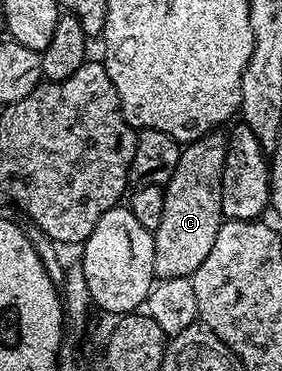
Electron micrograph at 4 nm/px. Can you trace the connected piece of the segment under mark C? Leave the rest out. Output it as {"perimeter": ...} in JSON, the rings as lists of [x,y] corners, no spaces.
{"perimeter":[[[213,132],[181,149],[174,176],[163,187],[162,224],[152,235],[157,279],[191,278],[198,264],[210,256],[214,236],[218,236],[218,228],[226,220],[222,212],[222,168],[227,143],[223,133]]]}

